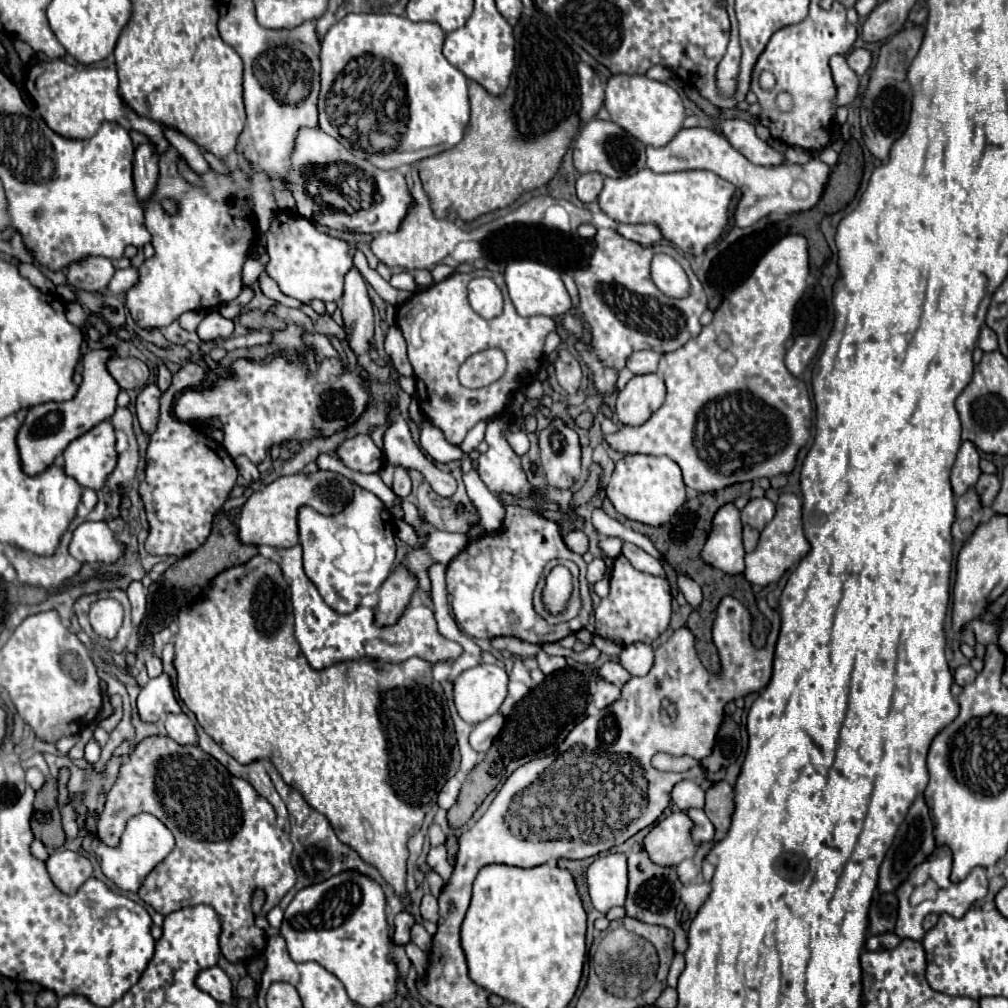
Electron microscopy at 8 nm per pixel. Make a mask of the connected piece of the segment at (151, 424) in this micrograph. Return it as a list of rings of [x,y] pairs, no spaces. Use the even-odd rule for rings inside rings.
[[[147,385],[141,391],[141,395],[137,397],[137,419],[139,419],[141,429],[147,437],[151,437],[155,433],[155,427],[157,427],[159,397],[161,397],[161,391],[157,385]]]

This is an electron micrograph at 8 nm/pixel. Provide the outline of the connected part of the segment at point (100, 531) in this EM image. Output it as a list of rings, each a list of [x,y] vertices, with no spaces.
[[[105,521],[81,523],[73,531],[73,539],[69,543],[69,553],[79,563],[113,563],[123,555],[123,551],[125,547],[115,539]]]

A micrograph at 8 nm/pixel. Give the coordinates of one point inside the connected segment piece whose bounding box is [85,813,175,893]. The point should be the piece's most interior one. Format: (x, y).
(145, 842)

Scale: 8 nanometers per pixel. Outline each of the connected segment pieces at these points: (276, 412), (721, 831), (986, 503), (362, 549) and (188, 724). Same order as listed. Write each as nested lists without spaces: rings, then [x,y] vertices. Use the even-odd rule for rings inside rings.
[[[275,355],[265,363],[255,363],[249,359],[239,359],[231,367],[233,377],[217,379],[215,387],[211,389],[187,389],[175,401],[175,415],[181,421],[207,421],[217,417],[221,421],[225,441],[223,447],[229,449],[231,457],[247,455],[255,465],[265,459],[265,451],[275,443],[287,443],[289,439],[307,439],[313,435],[333,435],[335,431],[343,429],[345,425],[357,421],[363,413],[365,405],[369,403],[369,395],[361,385],[357,373],[341,363],[341,359],[325,359],[315,375],[293,361],[287,361],[285,355]]]
[[[721,781],[713,789],[709,789],[705,795],[707,795],[705,813],[715,825],[715,841],[719,841],[727,835],[731,827],[731,817],[735,811],[735,791],[727,781]]]
[[[985,473],[981,475],[981,479],[979,479],[977,485],[975,485],[975,491],[977,491],[977,495],[981,497],[983,509],[991,509],[993,499],[997,497],[999,487],[1001,487],[1001,483],[999,483],[997,475],[985,475]]]
[[[355,485],[351,503],[335,515],[321,515],[313,507],[299,507],[299,543],[303,547],[303,569],[321,597],[335,611],[355,611],[367,593],[377,591],[395,561],[395,525],[393,515],[371,491]],[[347,545],[347,571],[337,561],[343,561]]]
[[[177,713],[177,715],[167,715],[165,719],[165,729],[167,735],[181,743],[181,745],[195,745],[197,743],[197,733],[195,733],[195,725],[193,721],[185,715],[185,713]]]

